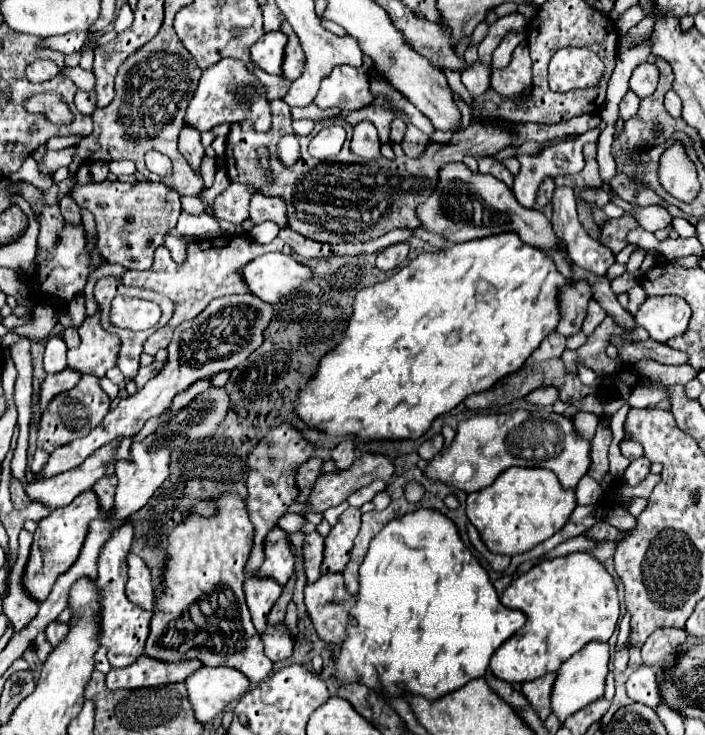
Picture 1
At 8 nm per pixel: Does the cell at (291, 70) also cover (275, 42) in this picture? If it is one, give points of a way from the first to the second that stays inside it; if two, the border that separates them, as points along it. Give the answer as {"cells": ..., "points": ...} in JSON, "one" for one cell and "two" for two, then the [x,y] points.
{"cells":"two","points":[[282,30],[288,39],[288,43],[285,45],[284,59],[281,67],[282,74]]}

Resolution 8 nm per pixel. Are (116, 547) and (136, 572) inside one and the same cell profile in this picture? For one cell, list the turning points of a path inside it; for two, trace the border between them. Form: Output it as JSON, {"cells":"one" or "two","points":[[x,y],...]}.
{"cells":"two","points":[[130,552],[126,558],[127,583],[125,583],[125,595],[131,603],[134,603],[142,610],[152,611]]}

